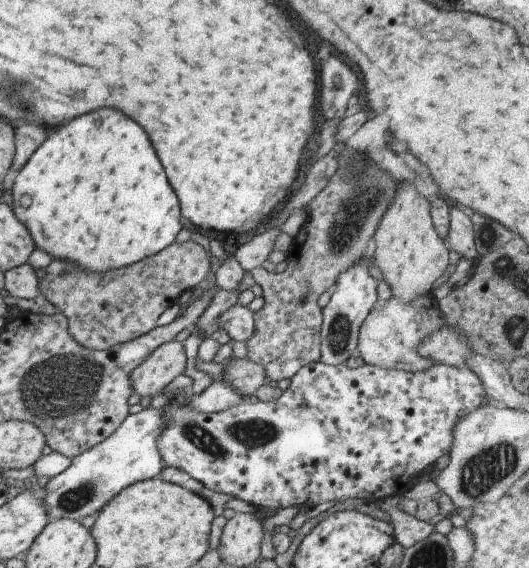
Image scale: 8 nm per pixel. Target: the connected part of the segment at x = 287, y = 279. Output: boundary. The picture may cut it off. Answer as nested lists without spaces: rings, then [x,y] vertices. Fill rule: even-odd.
[[[344,143],[344,150],[338,154],[340,160],[336,174],[332,174],[324,190],[308,204],[310,216],[292,239],[285,271],[270,273],[262,266],[250,270],[256,284],[262,288],[261,297],[265,304],[254,312],[254,333],[244,343],[248,351],[246,358],[262,366],[266,372],[264,384],[291,379],[300,368],[320,361],[323,312],[316,301],[320,294],[336,285],[342,272],[358,264],[362,258],[369,258],[369,247],[372,247],[384,211],[392,204],[400,184],[407,181],[408,173],[395,179],[384,168],[379,168],[371,157],[368,162],[369,156],[362,156],[360,151]],[[354,156],[358,156],[358,160],[354,160]],[[352,164],[362,168],[356,178],[352,176],[354,170],[350,170]]]

